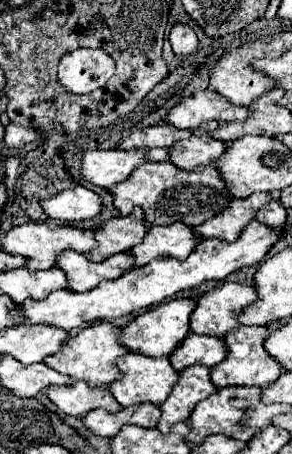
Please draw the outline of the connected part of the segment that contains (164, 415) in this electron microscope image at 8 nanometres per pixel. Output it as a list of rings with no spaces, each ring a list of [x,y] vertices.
[[[201,365],[187,367],[179,373],[177,383],[173,385],[169,397],[165,399],[163,407],[159,405],[161,417],[157,423],[157,429],[165,435],[173,423],[187,421],[195,405],[203,399],[207,399],[213,391],[217,391],[209,379],[209,369]]]

